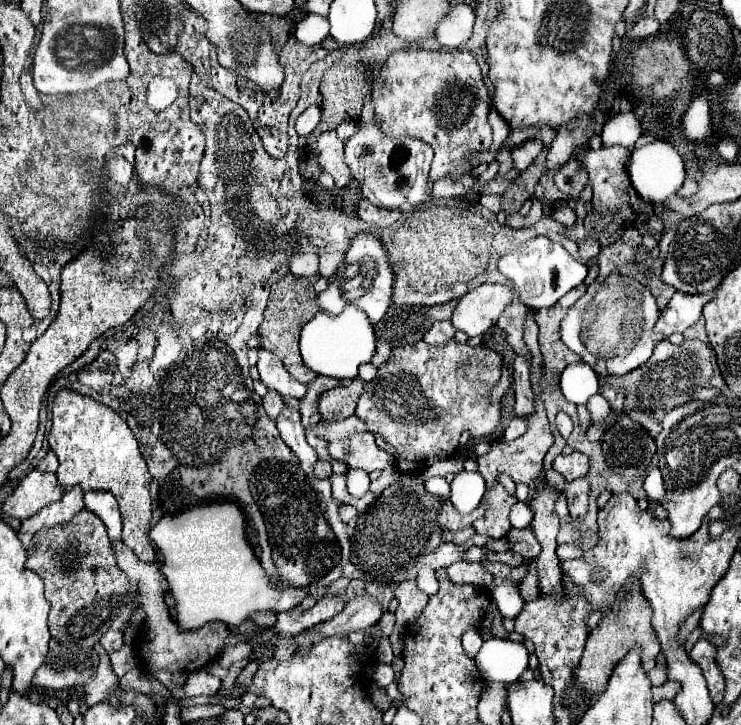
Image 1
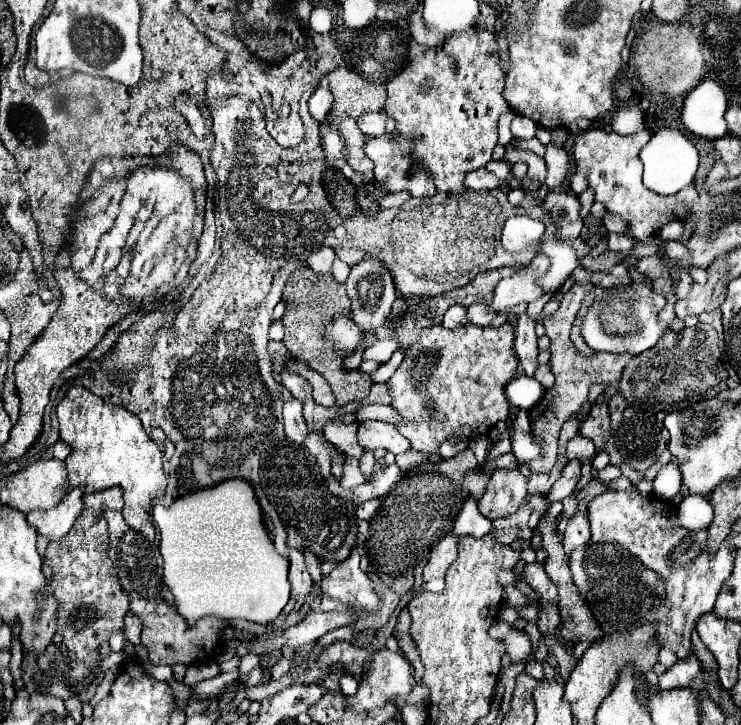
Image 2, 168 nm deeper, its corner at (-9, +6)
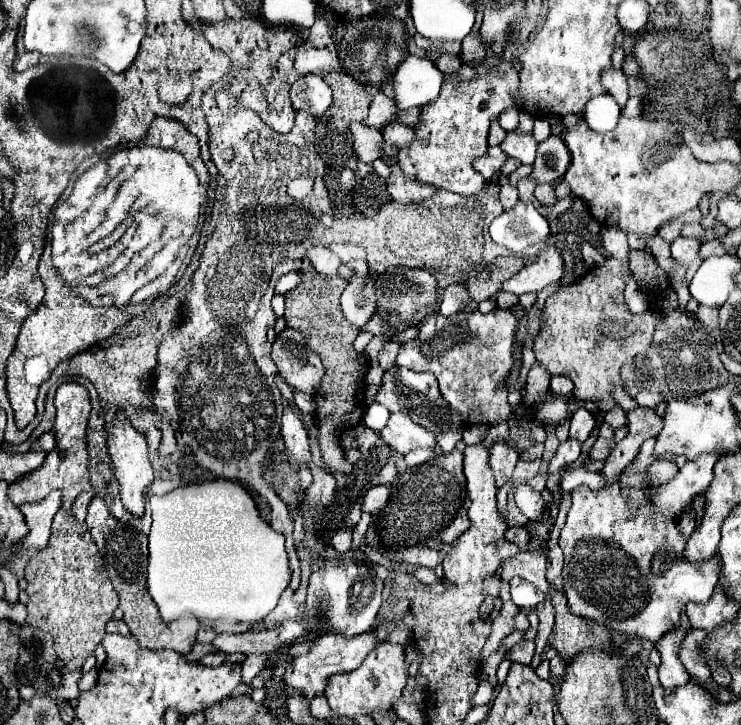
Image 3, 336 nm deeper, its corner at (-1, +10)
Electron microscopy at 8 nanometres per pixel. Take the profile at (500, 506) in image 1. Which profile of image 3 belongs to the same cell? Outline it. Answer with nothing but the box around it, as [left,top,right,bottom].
[490,443,518,487]

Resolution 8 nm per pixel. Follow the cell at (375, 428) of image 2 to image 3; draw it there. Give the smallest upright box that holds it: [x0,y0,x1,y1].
[378,413,436,453]

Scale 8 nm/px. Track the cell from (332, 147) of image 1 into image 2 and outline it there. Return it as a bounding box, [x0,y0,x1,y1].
[340,119,374,173]

